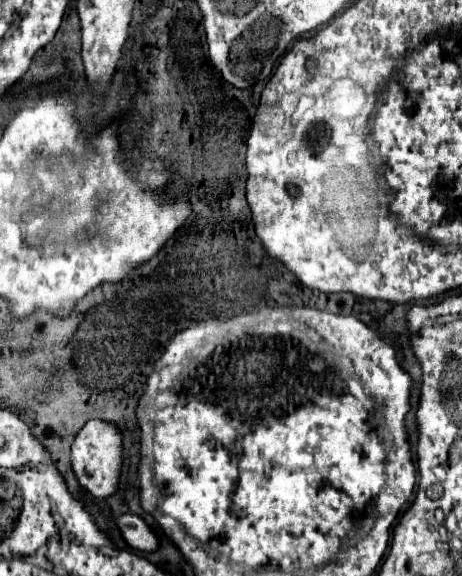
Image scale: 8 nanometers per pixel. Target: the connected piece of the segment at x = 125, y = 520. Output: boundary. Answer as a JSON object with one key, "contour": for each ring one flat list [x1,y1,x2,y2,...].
{"contour":[[122,515,118,517,118,527,126,539,126,543,136,551,156,551,160,547,160,541,156,533,146,525,146,521,138,515]]}

